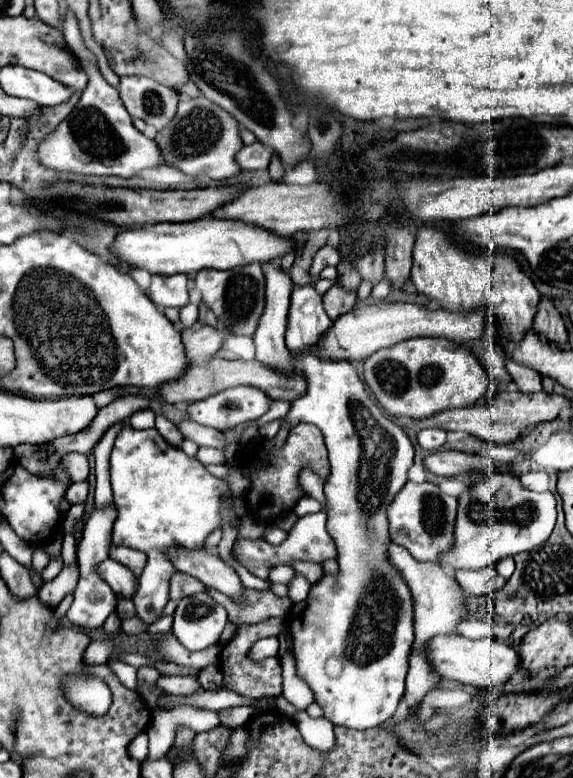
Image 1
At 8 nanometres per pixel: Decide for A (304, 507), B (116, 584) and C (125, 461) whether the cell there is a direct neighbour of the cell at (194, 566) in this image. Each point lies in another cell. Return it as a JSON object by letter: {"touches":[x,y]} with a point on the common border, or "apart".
{"A":"apart","B":"apart","C":{"touches":[182,550]}}

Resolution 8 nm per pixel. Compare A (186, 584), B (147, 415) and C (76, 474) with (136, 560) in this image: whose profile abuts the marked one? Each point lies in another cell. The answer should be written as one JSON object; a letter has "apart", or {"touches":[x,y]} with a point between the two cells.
{"A":"apart","B":"apart","C":"apart"}

